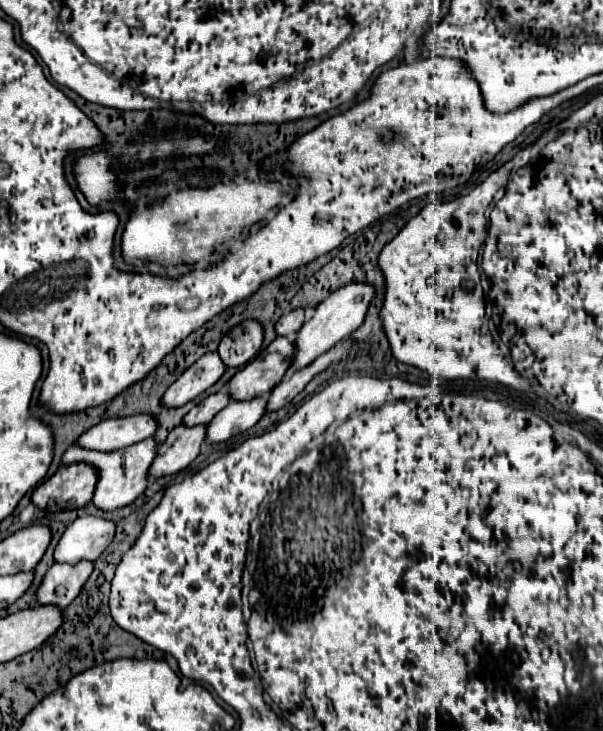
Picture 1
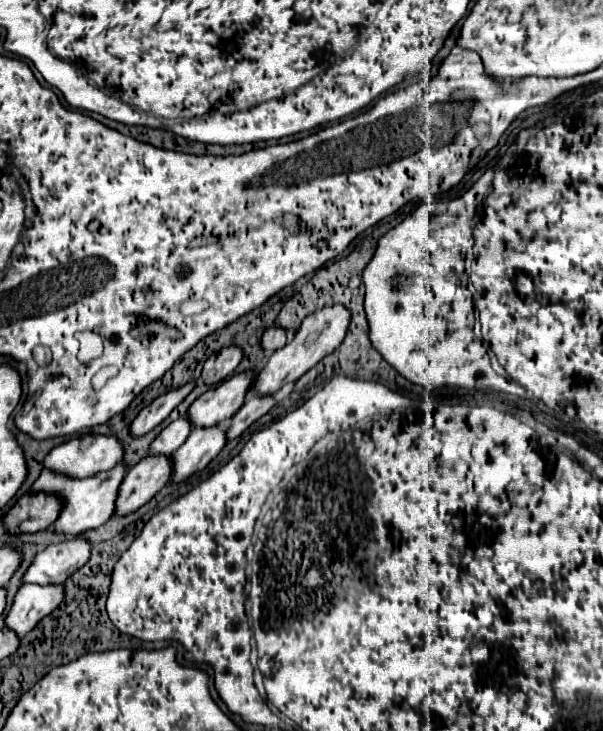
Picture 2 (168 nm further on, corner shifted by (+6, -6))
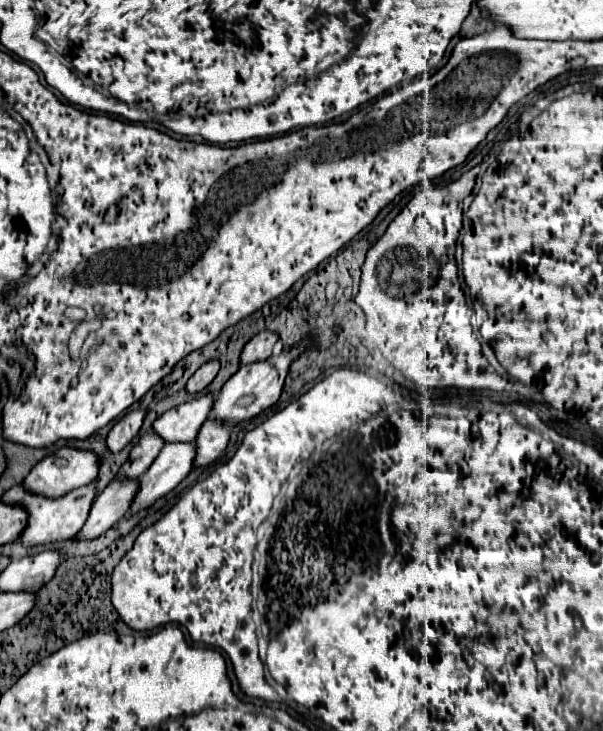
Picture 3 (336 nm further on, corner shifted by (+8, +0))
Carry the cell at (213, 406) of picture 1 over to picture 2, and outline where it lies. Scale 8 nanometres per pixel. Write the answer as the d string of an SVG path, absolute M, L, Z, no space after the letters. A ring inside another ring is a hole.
M186 418L174 420L170 422L150 444L150 452L148 454L162 454L162 456L172 456L188 438L190 434L190 422Z

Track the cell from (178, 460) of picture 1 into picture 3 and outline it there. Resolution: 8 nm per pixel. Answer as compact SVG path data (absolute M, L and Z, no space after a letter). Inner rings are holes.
M112 480L94 500L90 516L76 538L92 540L112 528L130 510L134 492L138 492L138 480Z

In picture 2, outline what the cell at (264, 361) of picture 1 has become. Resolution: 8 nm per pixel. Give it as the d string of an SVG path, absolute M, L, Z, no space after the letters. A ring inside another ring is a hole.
M246 372L236 374L196 398L186 414L192 428L210 428L228 422L228 418L232 418L232 414L242 406L250 384L252 376Z

